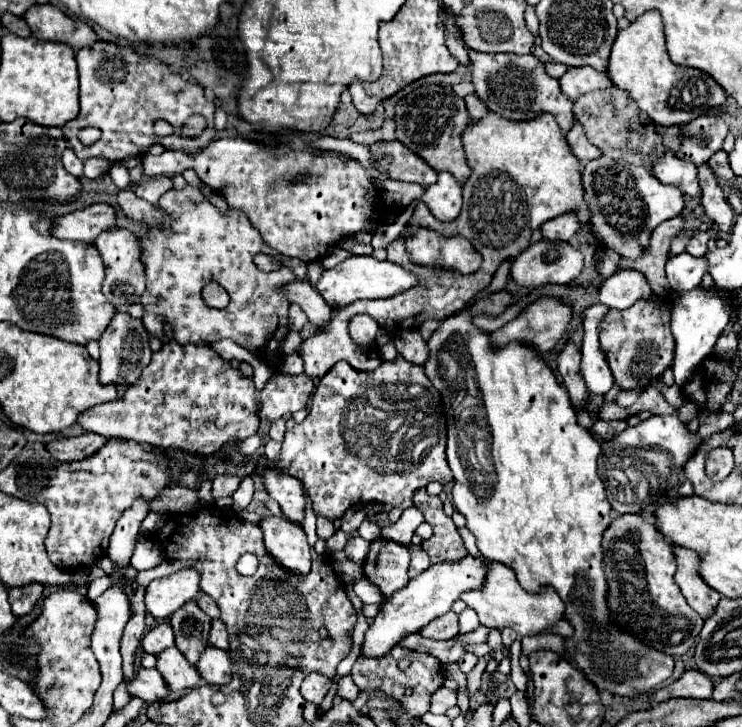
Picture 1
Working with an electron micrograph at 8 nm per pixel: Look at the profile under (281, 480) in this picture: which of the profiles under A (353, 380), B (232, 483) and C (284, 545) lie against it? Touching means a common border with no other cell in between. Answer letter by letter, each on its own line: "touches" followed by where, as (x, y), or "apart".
A: touches (288, 475)
B: apart
C: touches (291, 521)

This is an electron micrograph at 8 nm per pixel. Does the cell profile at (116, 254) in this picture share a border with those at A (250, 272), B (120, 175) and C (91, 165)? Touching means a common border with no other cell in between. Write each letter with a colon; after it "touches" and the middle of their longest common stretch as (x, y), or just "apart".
A: touches (144, 268)
B: apart
C: apart

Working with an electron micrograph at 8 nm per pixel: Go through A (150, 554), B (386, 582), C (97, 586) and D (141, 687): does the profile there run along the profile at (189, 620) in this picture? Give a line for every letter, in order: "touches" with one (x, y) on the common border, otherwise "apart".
A: apart
B: apart
C: apart
D: apart

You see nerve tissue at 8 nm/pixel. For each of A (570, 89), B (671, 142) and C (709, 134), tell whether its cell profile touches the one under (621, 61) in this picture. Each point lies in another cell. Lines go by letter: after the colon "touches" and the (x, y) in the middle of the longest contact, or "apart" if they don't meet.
A: touches (609, 78)
B: touches (667, 126)
C: touches (695, 117)

